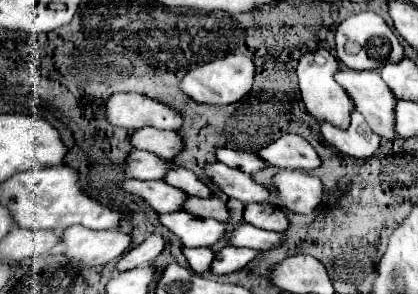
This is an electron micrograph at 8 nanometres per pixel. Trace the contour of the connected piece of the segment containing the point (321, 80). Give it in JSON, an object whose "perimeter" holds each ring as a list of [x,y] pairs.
{"perimeter":[[[316,50],[316,52],[306,52],[300,58],[296,72],[298,72],[302,100],[308,112],[316,120],[324,116],[324,120],[332,120],[334,124],[340,124],[340,128],[344,128],[344,124],[348,124],[348,112],[352,112],[352,100],[348,100],[348,94],[336,84],[334,80],[336,68],[340,68],[340,62],[328,50]]]}

